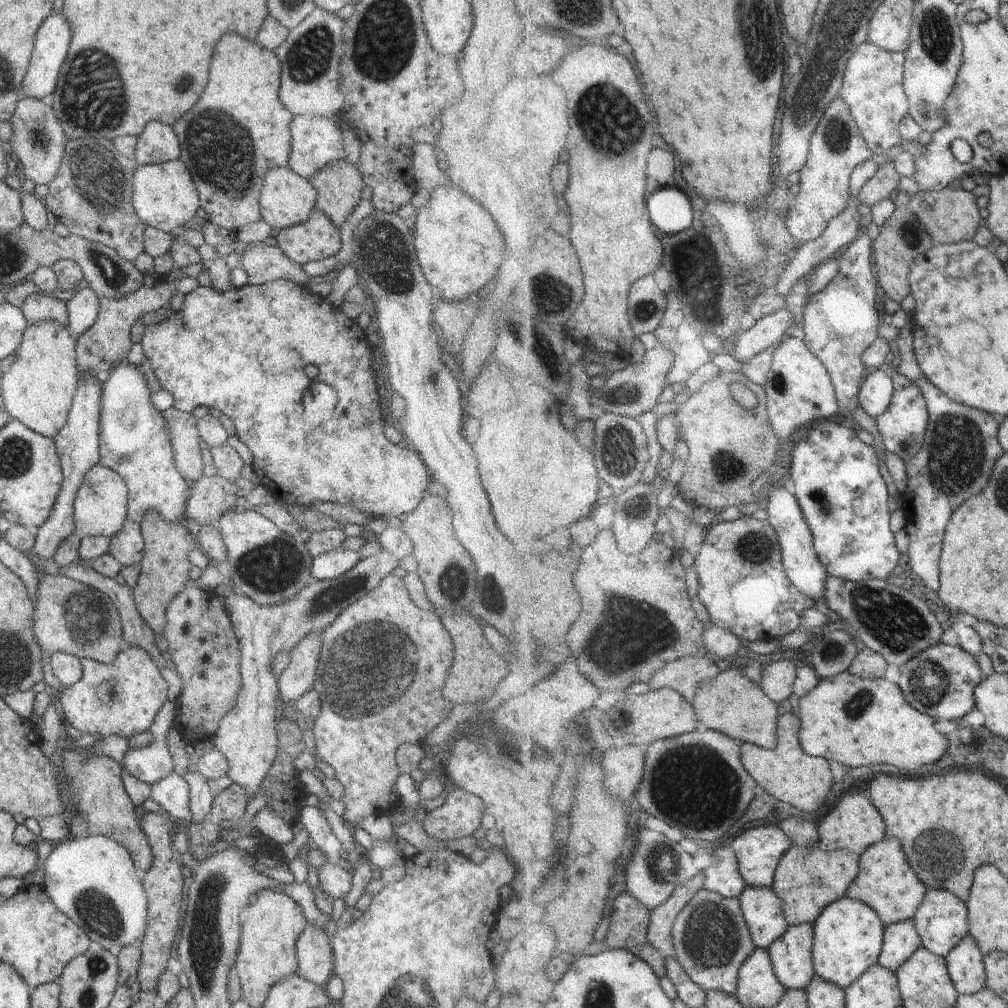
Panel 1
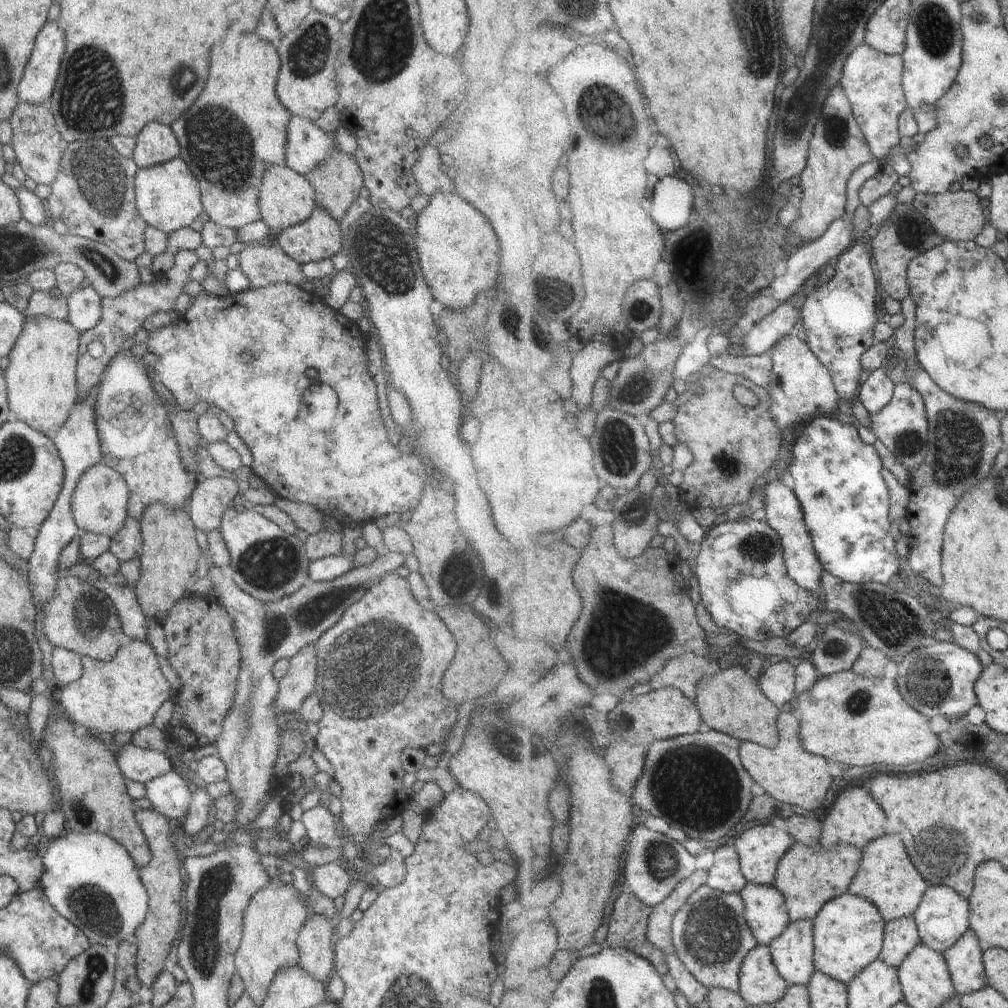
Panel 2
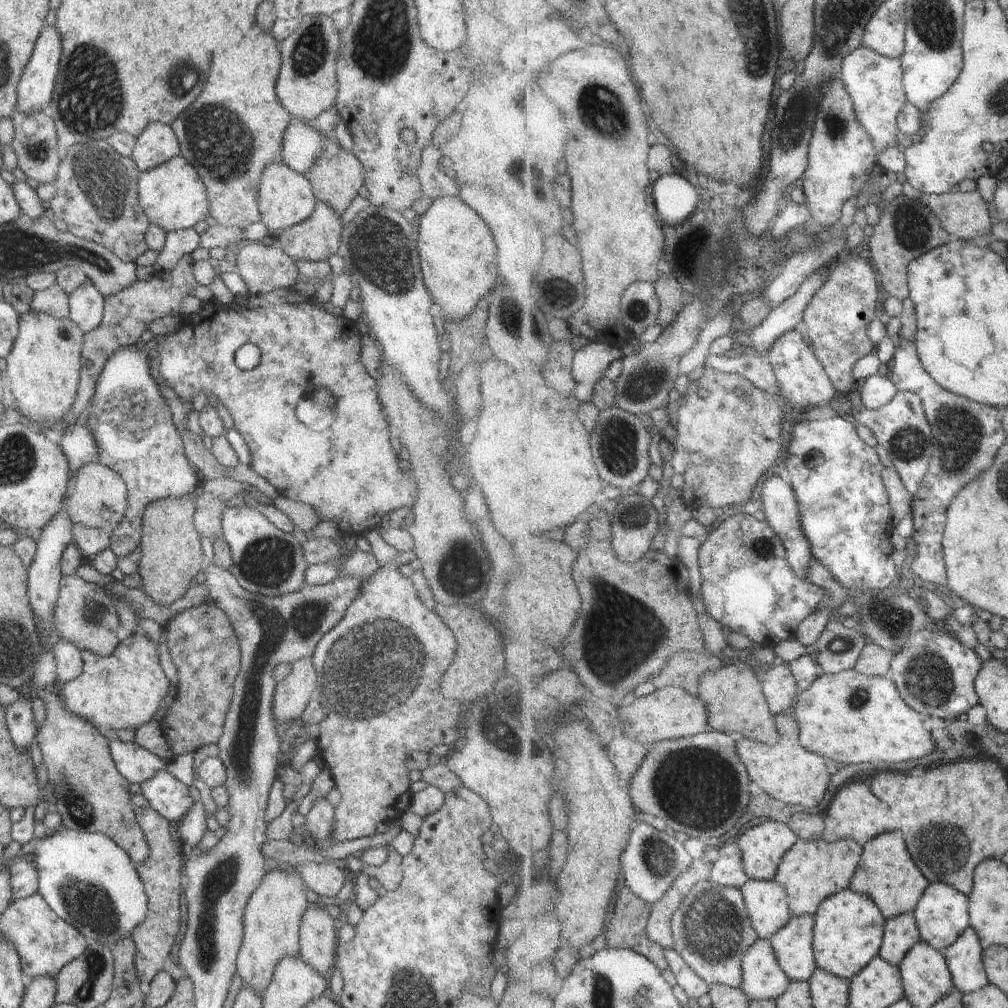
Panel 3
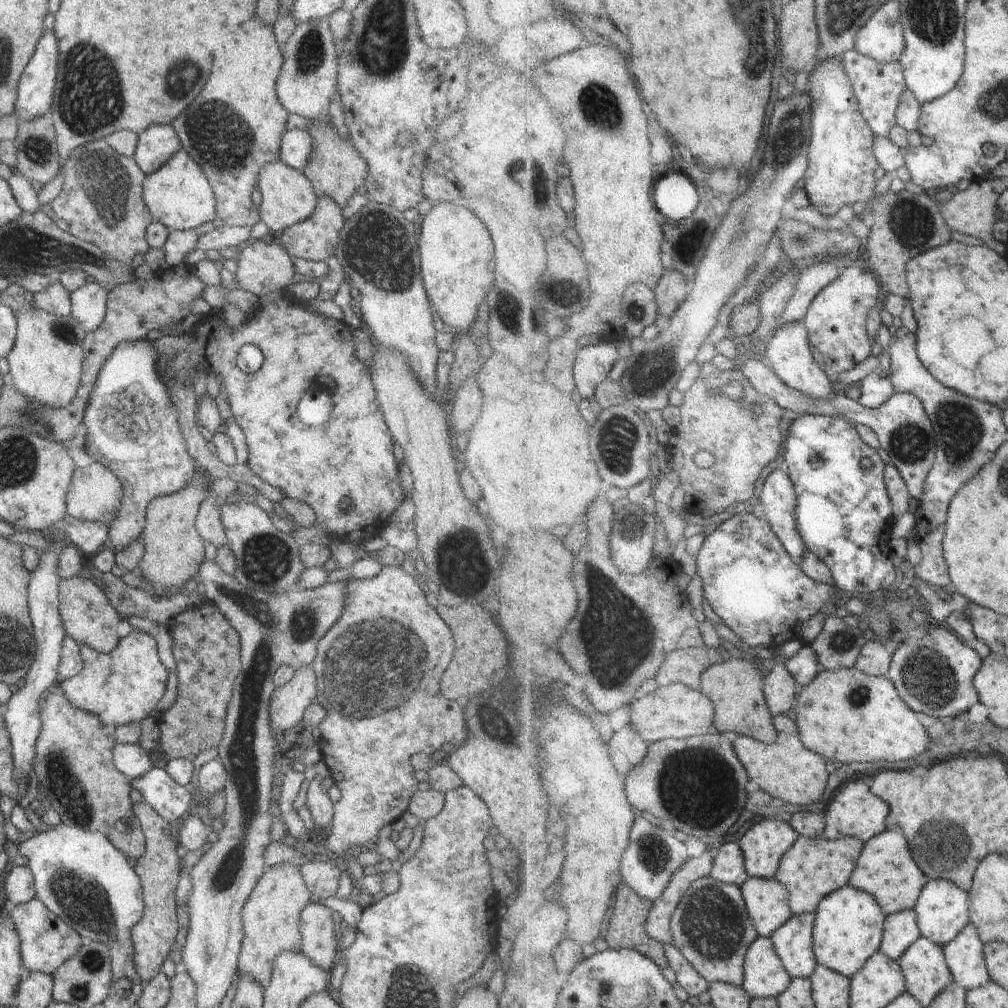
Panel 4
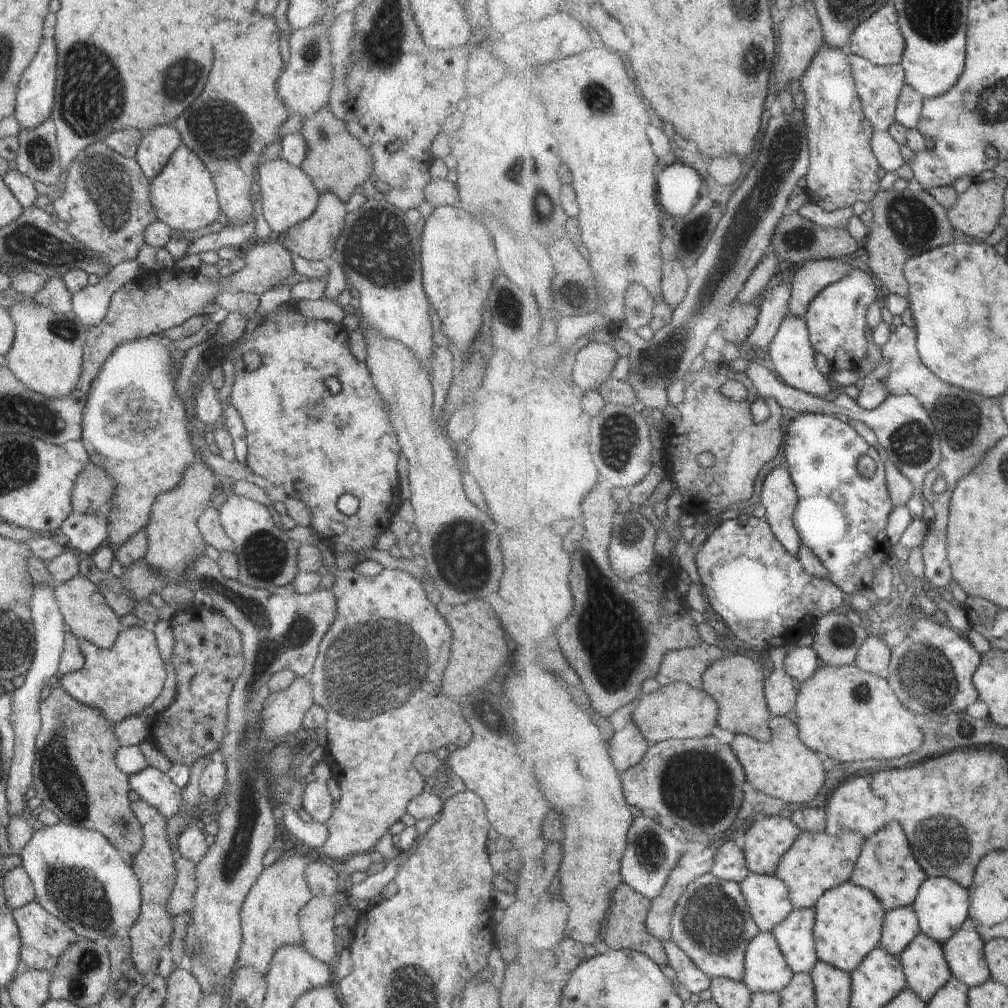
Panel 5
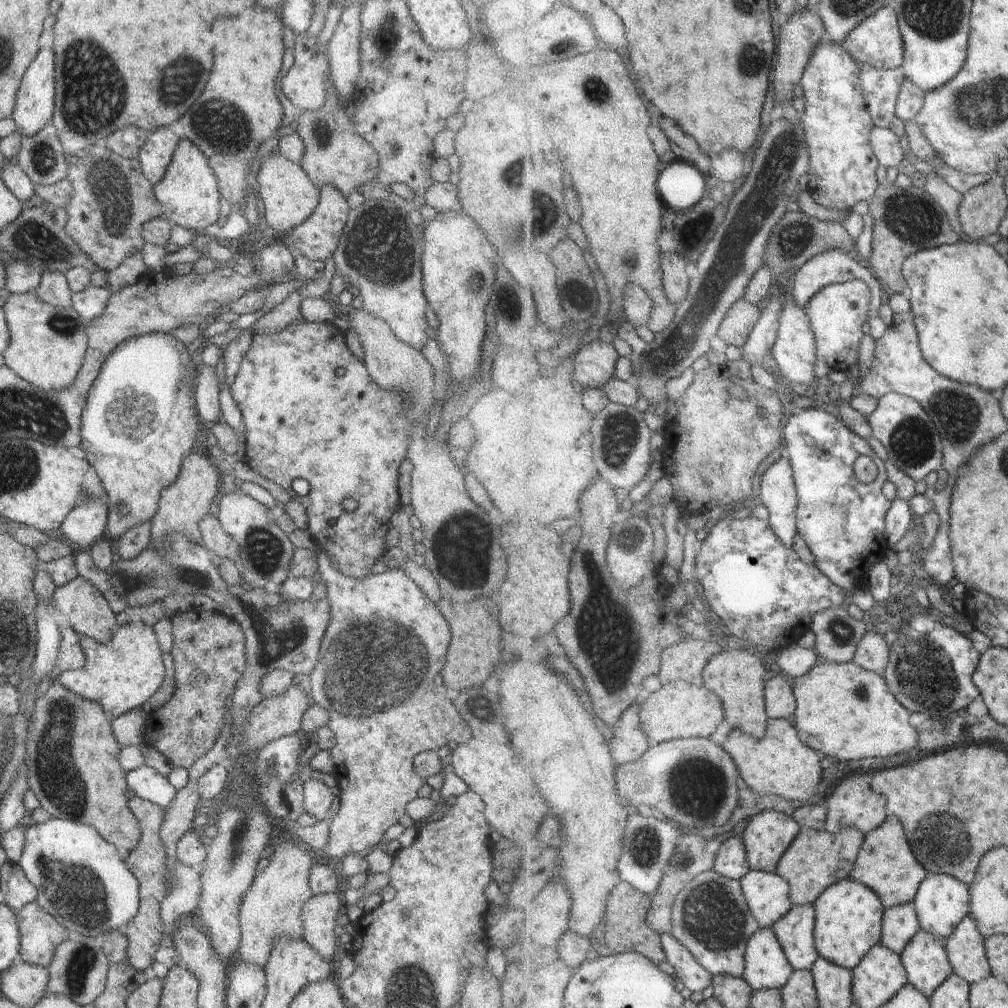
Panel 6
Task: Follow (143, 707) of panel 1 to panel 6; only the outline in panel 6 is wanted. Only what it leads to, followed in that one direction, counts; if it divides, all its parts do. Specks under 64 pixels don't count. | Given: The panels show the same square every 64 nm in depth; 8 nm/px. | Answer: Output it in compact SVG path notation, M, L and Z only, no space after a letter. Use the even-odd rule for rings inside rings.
M144 623L118 626L108 645L92 641L92 638L81 637L79 646L86 658L84 668L60 671L54 678L63 688L79 698L97 703L110 718L142 708L164 682L166 668L157 637L152 627Z

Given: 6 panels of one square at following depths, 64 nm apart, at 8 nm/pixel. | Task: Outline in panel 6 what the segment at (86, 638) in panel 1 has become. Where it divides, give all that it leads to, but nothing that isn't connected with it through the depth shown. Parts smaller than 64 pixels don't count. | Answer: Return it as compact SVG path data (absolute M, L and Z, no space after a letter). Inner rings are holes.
M79 575L71 582L57 587L53 593L54 607L65 617L67 626L79 636L92 638L92 641L108 645L113 638L113 632L118 628L115 613L106 603L98 588Z

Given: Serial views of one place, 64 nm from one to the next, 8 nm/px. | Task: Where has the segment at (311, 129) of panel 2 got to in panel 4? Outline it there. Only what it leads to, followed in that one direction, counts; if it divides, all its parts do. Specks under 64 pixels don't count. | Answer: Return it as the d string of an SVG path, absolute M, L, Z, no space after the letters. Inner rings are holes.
M285 130L280 140L279 160L294 170L302 171L310 159L312 150L314 140L306 130Z

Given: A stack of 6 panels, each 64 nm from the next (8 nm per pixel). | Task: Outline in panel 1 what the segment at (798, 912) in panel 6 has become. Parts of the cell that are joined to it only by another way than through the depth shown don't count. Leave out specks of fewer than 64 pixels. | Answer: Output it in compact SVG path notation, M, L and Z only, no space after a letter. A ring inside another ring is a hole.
M806 922L791 926L769 950L776 974L789 990L807 990L815 970L815 924Z

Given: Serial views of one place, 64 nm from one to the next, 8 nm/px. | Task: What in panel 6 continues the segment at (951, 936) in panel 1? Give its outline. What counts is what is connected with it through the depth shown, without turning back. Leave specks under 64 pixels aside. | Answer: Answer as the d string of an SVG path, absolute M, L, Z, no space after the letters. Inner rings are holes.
M930 873L927 881L920 888L919 897L915 901L919 912L921 929L947 940L953 936L962 924L964 918L974 909L974 892L972 886L961 882L948 874Z

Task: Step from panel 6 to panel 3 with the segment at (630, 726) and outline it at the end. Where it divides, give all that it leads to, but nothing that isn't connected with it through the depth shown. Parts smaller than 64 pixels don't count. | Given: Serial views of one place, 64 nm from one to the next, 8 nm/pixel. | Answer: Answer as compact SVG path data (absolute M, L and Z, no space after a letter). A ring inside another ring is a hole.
M628 734L618 737L608 744L607 752L612 758L612 762L615 762L620 778L623 779L626 786L630 786L634 774L638 774L638 768L644 764L644 760L648 756L648 748L644 744L638 744L636 739L632 740Z

